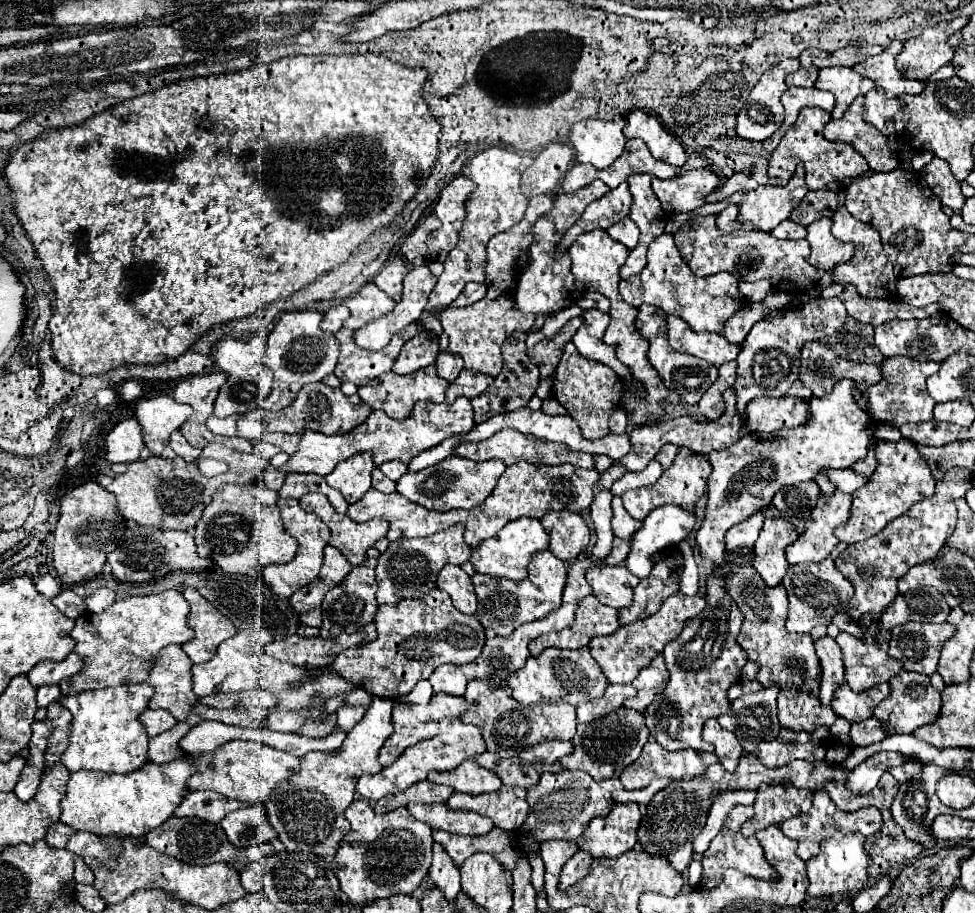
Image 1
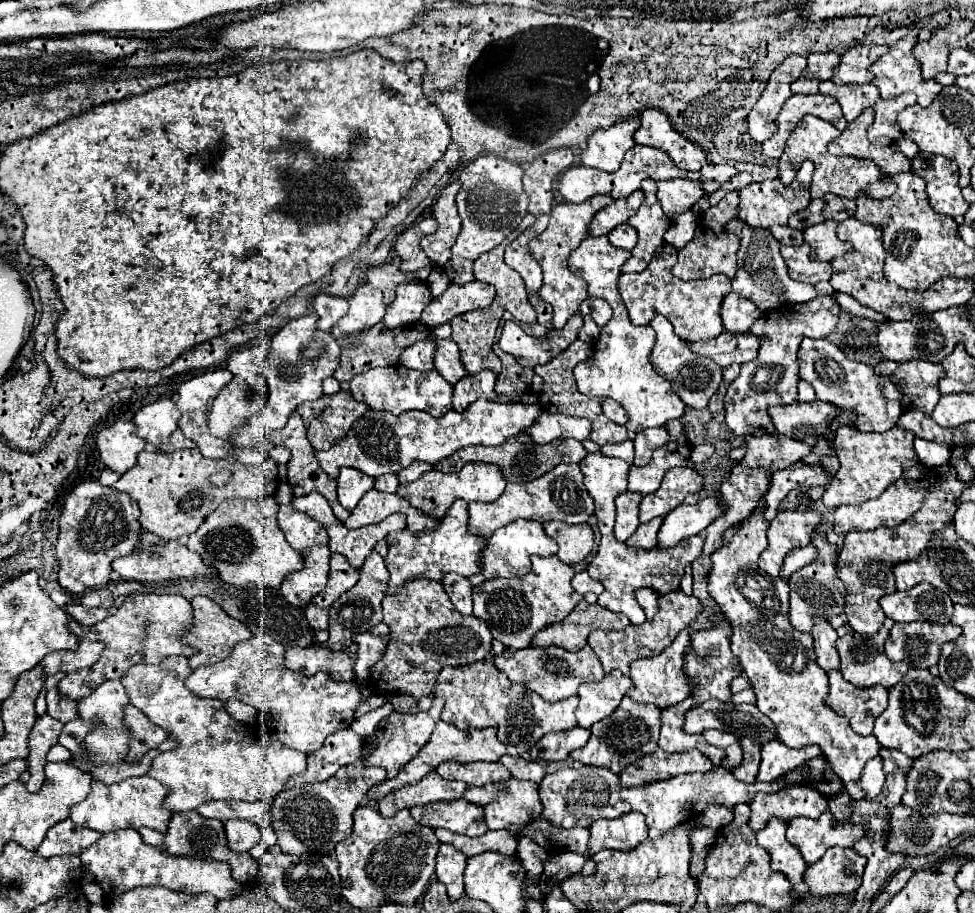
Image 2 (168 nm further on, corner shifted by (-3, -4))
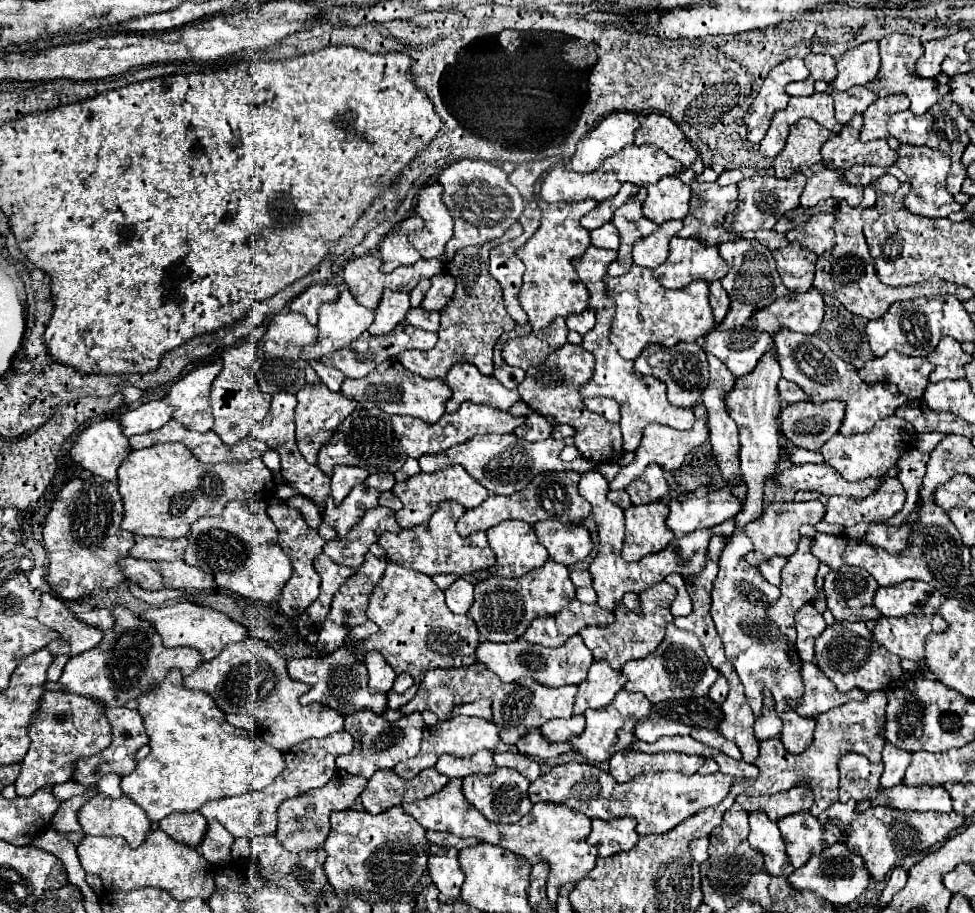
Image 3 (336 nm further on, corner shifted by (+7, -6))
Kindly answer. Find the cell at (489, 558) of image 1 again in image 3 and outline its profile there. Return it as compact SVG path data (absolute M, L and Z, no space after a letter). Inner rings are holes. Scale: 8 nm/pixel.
M504 520L486 534L498 560L496 566L490 568L494 576L518 578L534 568L540 568L548 560L548 552L538 542L534 526L528 522Z

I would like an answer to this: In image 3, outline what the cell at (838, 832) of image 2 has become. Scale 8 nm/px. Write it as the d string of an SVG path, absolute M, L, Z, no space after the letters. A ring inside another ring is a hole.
M798 812L778 820L786 852L794 868L804 866L814 854L820 854L826 846L840 840L840 828L832 824L820 824L810 812Z

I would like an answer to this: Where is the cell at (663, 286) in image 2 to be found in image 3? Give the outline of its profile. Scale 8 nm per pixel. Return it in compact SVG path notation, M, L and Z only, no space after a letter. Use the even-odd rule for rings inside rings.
M632 264L626 274L606 278L606 294L614 298L610 342L616 344L620 356L628 360L636 360L650 344L676 346L678 342L696 342L696 338L706 336L716 326L708 304L706 282L692 282L680 290L666 290L656 282L650 268Z

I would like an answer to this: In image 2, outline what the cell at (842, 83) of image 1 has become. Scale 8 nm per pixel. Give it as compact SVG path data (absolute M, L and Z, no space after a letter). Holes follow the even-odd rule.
M824 80L820 84L820 92L830 94L840 102L848 122L858 118L864 108L874 106L874 102L880 98L880 92L874 84L834 84L832 80Z

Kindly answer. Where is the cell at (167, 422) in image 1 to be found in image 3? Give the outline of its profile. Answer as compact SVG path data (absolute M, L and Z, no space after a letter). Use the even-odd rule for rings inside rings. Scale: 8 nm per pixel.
M154 400L148 404L142 404L136 410L126 412L120 418L120 424L124 428L124 434L130 438L134 434L146 434L152 430L162 428L172 418L172 406L164 404L162 400Z

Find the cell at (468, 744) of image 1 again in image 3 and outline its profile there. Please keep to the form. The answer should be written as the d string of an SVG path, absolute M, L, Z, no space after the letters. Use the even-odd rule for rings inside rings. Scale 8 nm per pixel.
M454 716L450 720L438 722L436 726L426 726L424 728L424 736L422 736L422 748L418 752L418 756L400 762L394 772L404 778L410 780L414 778L418 772L422 772L424 768L432 768L434 762L442 756L442 754L454 754L454 756L472 756L478 750L486 748L486 750L496 750L500 738L498 738L498 726L494 726L492 722L486 722L482 718L470 718L470 716Z

